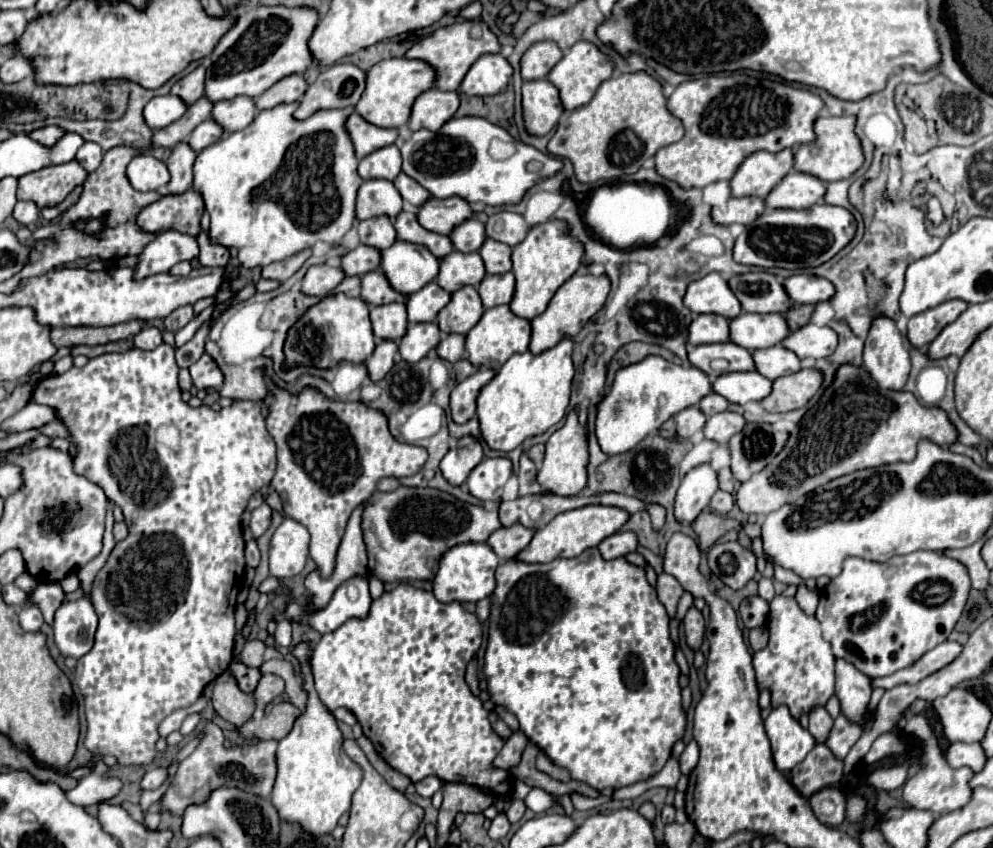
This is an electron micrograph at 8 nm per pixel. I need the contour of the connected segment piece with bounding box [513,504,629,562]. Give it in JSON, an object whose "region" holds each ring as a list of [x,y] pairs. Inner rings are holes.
{"region":[[[583,506],[557,514],[545,528],[535,530],[535,538],[513,560],[521,562],[553,562],[555,558],[575,558],[587,548],[595,548],[603,538],[615,534],[629,518],[629,512],[615,506]]]}

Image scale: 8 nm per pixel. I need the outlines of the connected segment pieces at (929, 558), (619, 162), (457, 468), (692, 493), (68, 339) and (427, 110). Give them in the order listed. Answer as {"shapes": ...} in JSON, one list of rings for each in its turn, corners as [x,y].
{"shapes":[[[[919,550],[907,556],[895,556],[889,562],[847,558],[841,574],[819,592],[819,608],[815,616],[821,622],[823,638],[831,644],[837,658],[845,658],[869,678],[889,676],[911,666],[927,650],[947,640],[965,610],[969,588],[971,580],[965,566],[941,552]]],[[[637,72],[637,74],[617,74],[605,80],[597,88],[593,100],[587,106],[575,108],[569,114],[563,130],[555,130],[553,138],[547,144],[547,150],[553,156],[569,158],[573,162],[575,176],[579,182],[597,182],[601,178],[615,180],[623,174],[637,172],[641,164],[647,158],[651,158],[659,148],[673,144],[681,138],[683,138],[683,124],[667,110],[665,98],[661,92],[661,84],[645,72]]],[[[465,436],[461,440],[457,440],[455,448],[451,448],[445,458],[441,460],[441,472],[443,478],[453,484],[453,486],[461,486],[467,476],[471,474],[471,470],[483,460],[483,450],[479,440]]],[[[709,464],[697,466],[691,472],[685,474],[685,478],[681,480],[681,486],[677,490],[677,498],[675,498],[675,518],[679,518],[679,522],[683,524],[693,524],[697,520],[697,516],[709,506],[711,496],[717,492],[717,474],[715,470],[711,470]]],[[[131,320],[115,326],[105,326],[105,328],[91,328],[91,326],[77,326],[77,328],[53,328],[51,330],[51,342],[61,348],[61,346],[97,346],[97,344],[107,344],[123,338],[135,336],[145,322],[141,320]]],[[[437,88],[425,90],[413,102],[409,128],[411,130],[427,128],[431,132],[437,132],[455,114],[457,108],[459,108],[457,92],[441,92]]]]}

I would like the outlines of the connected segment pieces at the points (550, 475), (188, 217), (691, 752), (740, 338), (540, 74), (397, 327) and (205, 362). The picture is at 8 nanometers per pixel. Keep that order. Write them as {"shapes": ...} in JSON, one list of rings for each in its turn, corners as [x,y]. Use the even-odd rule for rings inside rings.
{"shapes":[[[[569,412],[565,418],[565,424],[551,434],[551,438],[545,444],[545,458],[543,466],[537,472],[537,482],[551,494],[559,496],[577,496],[587,486],[587,438],[585,428],[577,422],[577,412]]],[[[189,190],[179,196],[163,196],[161,200],[149,204],[141,210],[137,222],[147,232],[165,232],[179,230],[183,234],[197,236],[199,220],[203,214],[201,194]]],[[[691,740],[691,742],[687,744],[687,748],[685,748],[685,752],[681,754],[681,760],[679,760],[679,764],[681,764],[681,774],[687,776],[687,774],[697,766],[697,760],[699,760],[699,746],[697,746],[695,740]]],[[[741,312],[729,322],[729,340],[745,350],[769,348],[779,344],[789,334],[781,314],[749,314]]],[[[535,42],[535,46],[531,46],[523,58],[521,58],[521,76],[523,80],[539,80],[545,78],[549,74],[549,70],[561,60],[563,52],[559,50],[559,46],[555,46],[555,42]]],[[[391,302],[371,308],[373,334],[383,340],[397,342],[407,330],[407,310],[403,302]]],[[[203,354],[191,368],[191,378],[193,378],[193,386],[197,390],[205,390],[205,388],[219,388],[223,384],[223,374],[217,368],[217,364]]]]}

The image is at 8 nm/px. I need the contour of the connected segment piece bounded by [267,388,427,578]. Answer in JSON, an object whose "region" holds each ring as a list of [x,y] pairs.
{"region":[[[273,388],[271,398],[273,400],[269,404],[271,410],[267,416],[267,430],[277,444],[277,472],[271,480],[271,486],[283,498],[285,516],[297,520],[309,530],[309,556],[317,564],[321,578],[329,578],[337,556],[337,548],[331,546],[339,546],[351,512],[371,498],[379,478],[401,478],[417,474],[427,460],[427,450],[421,446],[397,442],[387,430],[387,418],[363,402],[335,402],[311,388],[305,388],[299,396]]]}

